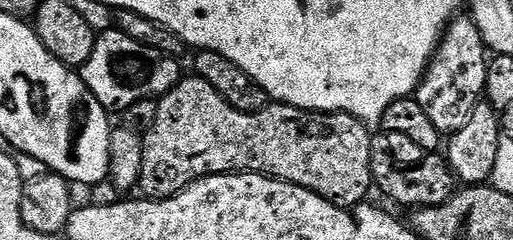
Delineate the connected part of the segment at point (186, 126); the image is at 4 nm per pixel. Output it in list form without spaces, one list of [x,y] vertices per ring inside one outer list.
[[[199,77],[181,78],[174,89],[159,96],[154,125],[143,136],[144,157],[139,190],[149,199],[170,199],[188,190],[197,179],[208,175],[229,173],[255,173],[269,175],[284,183],[293,183],[320,195],[335,207],[355,209],[365,202],[368,190],[373,190],[372,136],[369,124],[353,115],[303,111],[287,107],[285,103],[273,102],[255,113],[234,109],[210,85]]]

